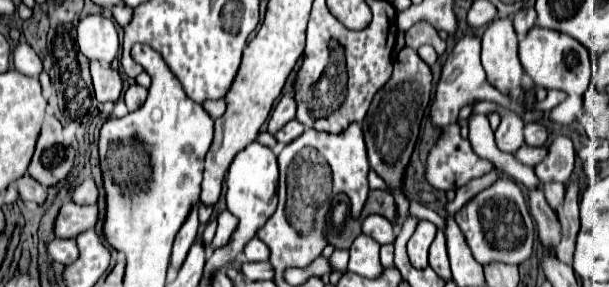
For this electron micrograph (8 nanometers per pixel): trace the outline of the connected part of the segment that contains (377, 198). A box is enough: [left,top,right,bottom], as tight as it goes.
[358,189,396,223]

